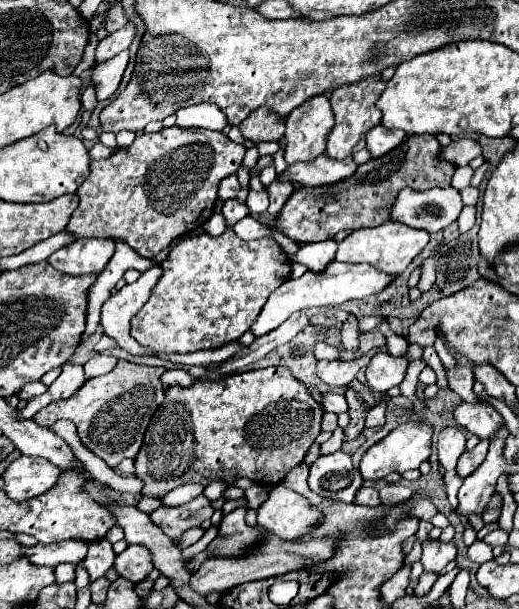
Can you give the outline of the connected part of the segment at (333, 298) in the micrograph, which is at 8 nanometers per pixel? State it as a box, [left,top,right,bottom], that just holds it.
[250,262,394,338]

